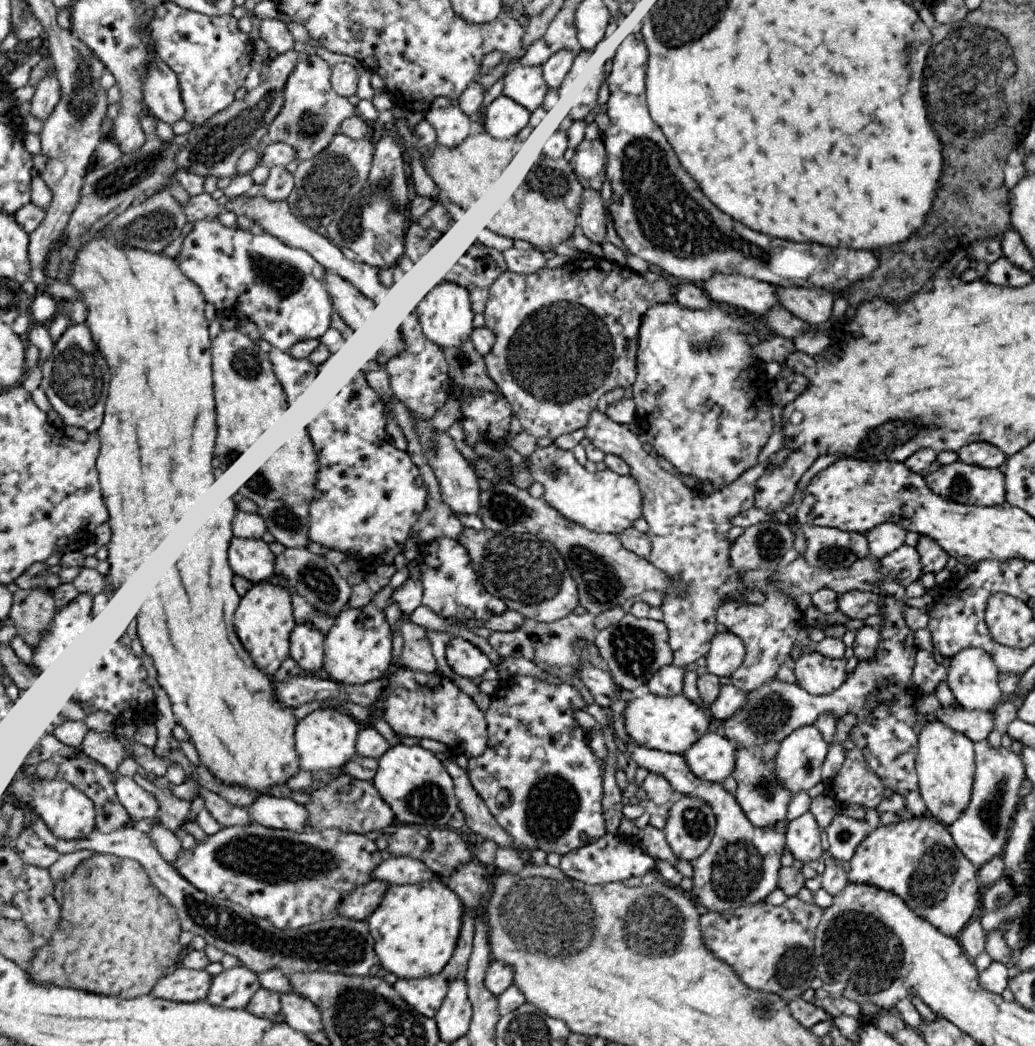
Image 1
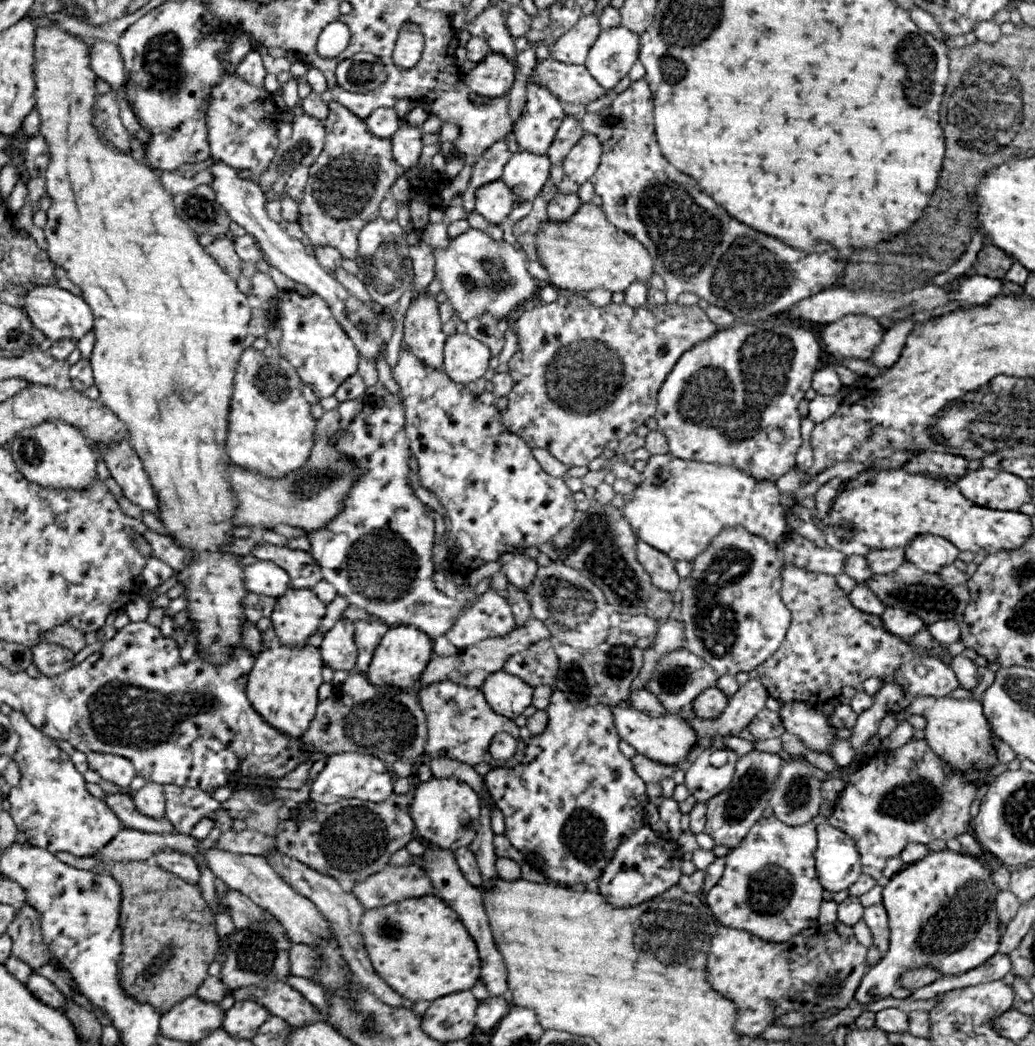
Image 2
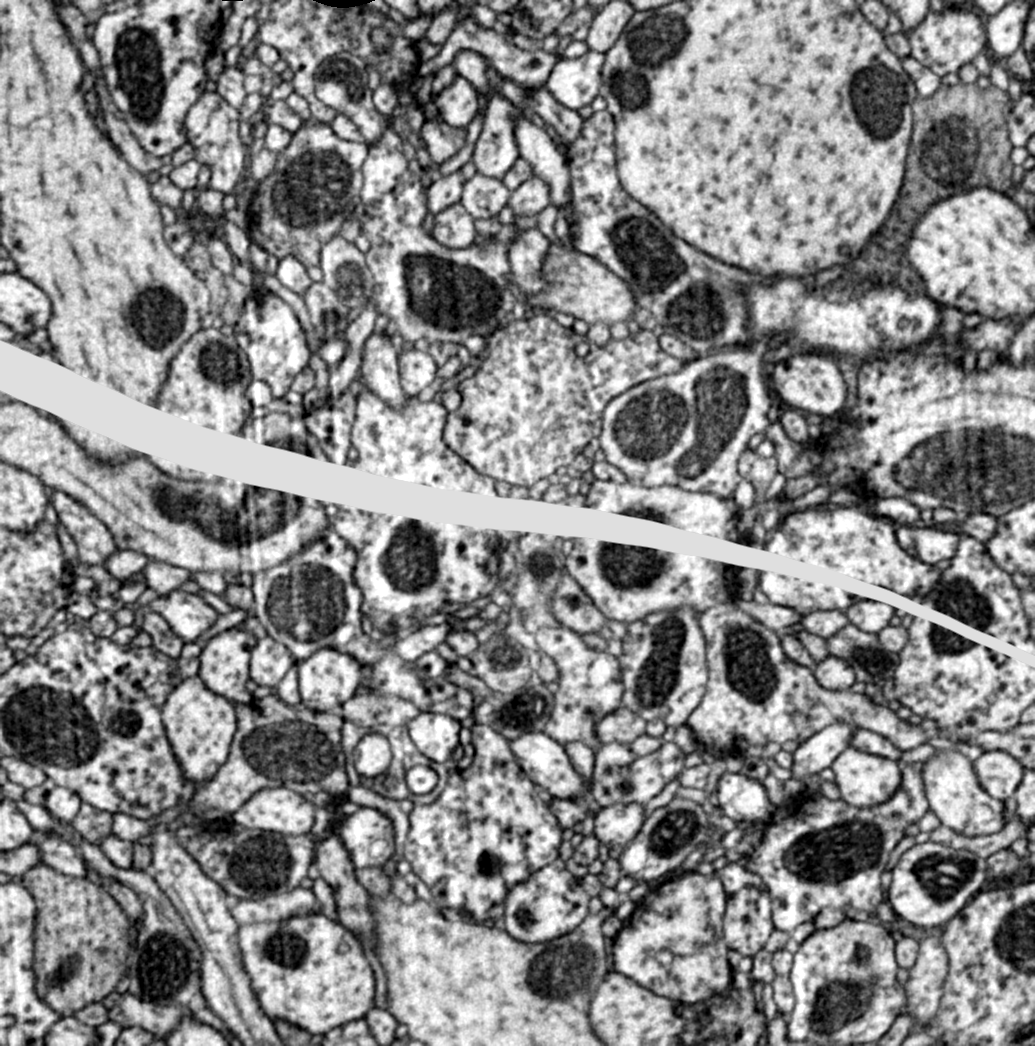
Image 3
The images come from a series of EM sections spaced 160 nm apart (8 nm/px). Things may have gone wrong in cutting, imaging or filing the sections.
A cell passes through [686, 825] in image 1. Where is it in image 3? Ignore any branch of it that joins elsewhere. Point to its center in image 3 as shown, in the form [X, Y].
[668, 836]

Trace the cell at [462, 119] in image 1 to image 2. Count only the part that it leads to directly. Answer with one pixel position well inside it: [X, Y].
[494, 201]

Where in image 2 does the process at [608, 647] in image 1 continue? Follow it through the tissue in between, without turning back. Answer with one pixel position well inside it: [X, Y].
[680, 676]

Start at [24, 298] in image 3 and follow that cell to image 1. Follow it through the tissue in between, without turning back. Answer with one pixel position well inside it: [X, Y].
[0, 245]

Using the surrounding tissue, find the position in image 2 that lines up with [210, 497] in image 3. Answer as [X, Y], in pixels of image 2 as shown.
[276, 467]

